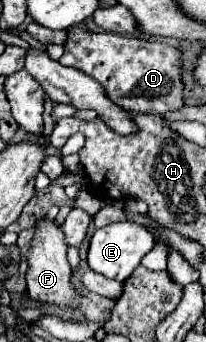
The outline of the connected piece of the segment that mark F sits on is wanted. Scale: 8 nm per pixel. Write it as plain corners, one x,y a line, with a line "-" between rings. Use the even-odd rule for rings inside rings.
45,218
41,224
35,224
35,234
29,244
29,252
25,256
27,266
29,266
27,274
25,274
25,282
27,282
27,292
33,300
41,300
47,304
57,304
57,306
79,300
79,296
75,294
75,290
69,284
71,266
69,266
65,254
67,254
67,244
65,244
65,236
63,236
61,228
49,218

